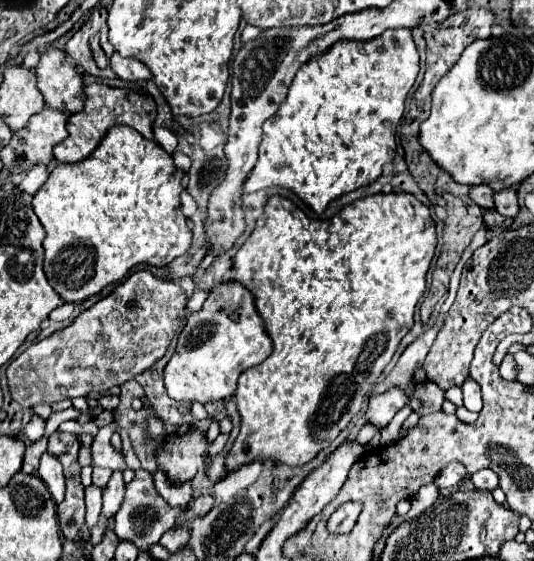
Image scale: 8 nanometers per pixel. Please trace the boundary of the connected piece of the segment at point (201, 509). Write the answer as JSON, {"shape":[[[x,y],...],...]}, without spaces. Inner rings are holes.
{"shape":[[[204,495],[204,497],[194,499],[194,515],[196,517],[206,515],[212,509],[212,505],[214,505],[214,497],[210,497],[210,495]]]}

